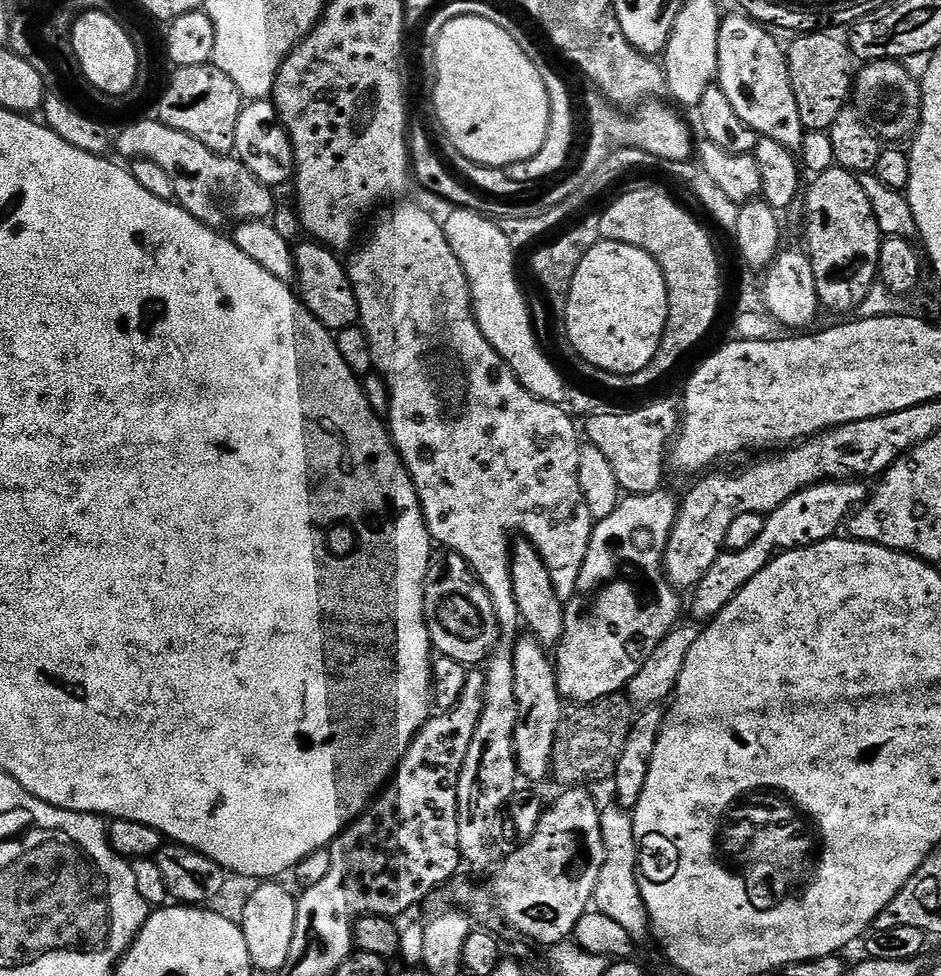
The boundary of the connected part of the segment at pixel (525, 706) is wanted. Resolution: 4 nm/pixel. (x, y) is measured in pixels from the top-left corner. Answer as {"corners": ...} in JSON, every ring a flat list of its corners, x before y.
{"corners":[[531,634,523,636,521,635,510,648,514,662,514,694,518,698,514,750,519,775,528,779,525,781,536,782,532,780,549,779,554,738,566,708,562,703,560,687,556,681,556,666,549,649,542,647]]}

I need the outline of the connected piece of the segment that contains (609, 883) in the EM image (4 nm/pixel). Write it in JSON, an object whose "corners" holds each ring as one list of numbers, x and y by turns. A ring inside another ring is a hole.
{"corners":[[619,806,605,807,600,813,600,829,606,846,606,858,602,862,602,874,598,874,598,886,592,899,595,911,601,912,630,934,635,942,649,939,650,925,646,902,642,902,642,890,638,886,636,866,636,839,632,812]]}

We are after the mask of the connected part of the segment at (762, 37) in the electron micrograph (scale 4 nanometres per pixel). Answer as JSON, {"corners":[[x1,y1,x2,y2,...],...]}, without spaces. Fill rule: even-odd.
{"corners":[[725,15,720,22,718,34,718,87,724,91,726,98,730,98,730,106,734,106,734,114,742,118,755,130,757,137,773,140,782,146,786,146,794,154,800,154,803,150,803,138,805,135,802,126,802,118,798,118,798,102,794,102,794,90,788,73,788,58,785,49,771,36,763,24,757,24,747,15]]}

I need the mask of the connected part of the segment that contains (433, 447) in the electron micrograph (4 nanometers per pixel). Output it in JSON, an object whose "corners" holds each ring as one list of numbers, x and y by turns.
{"corners":[[400,204,397,208,382,213,372,228,372,237,352,257,347,257,346,267,350,282,354,286,354,294,360,311,359,327,363,328,368,336,375,371,380,373,390,390,390,410,386,417,386,424,392,433,392,442,400,451,402,462,416,487,428,532,441,549,458,553,470,565,472,573,479,578,480,585,487,590,494,602,503,639,508,642,515,641,518,636,516,627,521,627,522,621,518,602,512,598,512,550,510,539,508,540,511,532,520,532,516,534,529,540,542,554,550,570,550,578,554,582,556,593,560,595,561,600,565,602,571,600,576,595,580,584,580,575,586,562,594,521,584,501,582,487,579,486,579,454,582,436,581,433,580,436,576,433,577,421,561,405,551,404,545,400,539,400,537,396,532,396,530,390,526,390,526,386,522,386,516,375,508,369,502,357,494,350,494,346,486,342,476,321,476,315,472,312,472,291,470,282,466,278,466,270,462,270,462,262,458,262,458,254,454,254,446,238,443,223,439,219,435,220,422,205]]}

